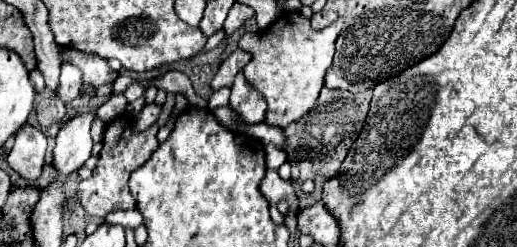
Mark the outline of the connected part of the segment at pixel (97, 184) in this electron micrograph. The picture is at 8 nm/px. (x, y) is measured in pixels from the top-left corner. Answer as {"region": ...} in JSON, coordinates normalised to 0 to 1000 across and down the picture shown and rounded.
{"region":[[[232,474],[232,482],[224,482],[224,490],[217,490],[209,506],[190,668],[178,692],[178,717],[155,733],[155,749],[151,749],[155,822],[159,822],[159,838],[174,870],[197,887],[213,854],[224,854],[224,846],[259,846],[263,838],[263,814],[259,814],[259,798],[251,789],[251,765],[248,765],[248,725],[251,725],[251,700],[263,676],[279,668],[290,644],[290,628],[306,603],[302,538],[306,538],[306,506],[286,514],[279,538],[259,538],[251,474]]]}

